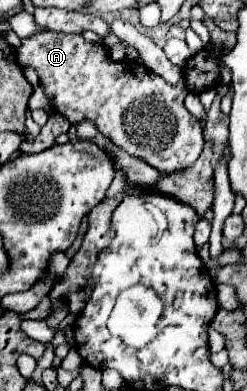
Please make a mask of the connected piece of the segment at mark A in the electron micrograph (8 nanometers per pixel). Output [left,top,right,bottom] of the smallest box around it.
[17,32,203,174]

